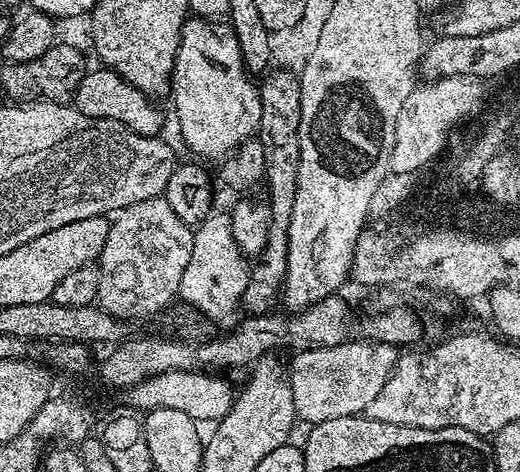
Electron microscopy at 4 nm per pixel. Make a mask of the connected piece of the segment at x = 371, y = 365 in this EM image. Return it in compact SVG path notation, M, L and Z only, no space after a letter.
M347 341L335 347L314 347L310 351L297 352L291 358L294 360L288 363L288 378L292 389L294 414L301 422L303 419L306 425L313 425L332 421L332 417L361 415L380 395L380 389L389 381L391 373L394 372L394 366L398 364L399 348L392 343L354 342Z

